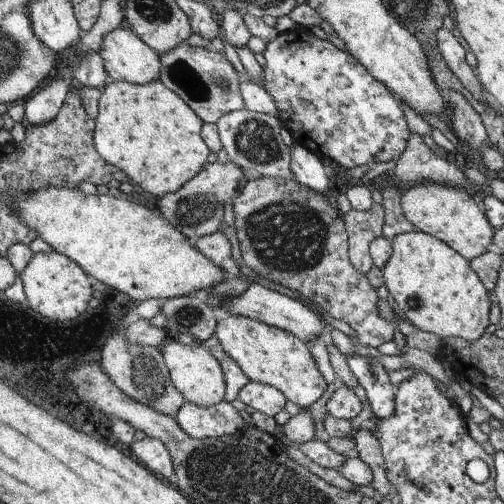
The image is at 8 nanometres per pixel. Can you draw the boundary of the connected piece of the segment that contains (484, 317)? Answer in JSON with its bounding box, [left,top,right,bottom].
[381,230,491,343]

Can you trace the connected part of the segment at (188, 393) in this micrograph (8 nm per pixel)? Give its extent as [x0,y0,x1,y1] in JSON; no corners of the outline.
[161,338,225,407]

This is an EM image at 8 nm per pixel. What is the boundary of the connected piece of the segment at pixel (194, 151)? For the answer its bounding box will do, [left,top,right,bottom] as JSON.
[93,79,210,198]

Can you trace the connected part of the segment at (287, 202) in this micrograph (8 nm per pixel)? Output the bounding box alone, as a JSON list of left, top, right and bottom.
[233,176,397,348]

